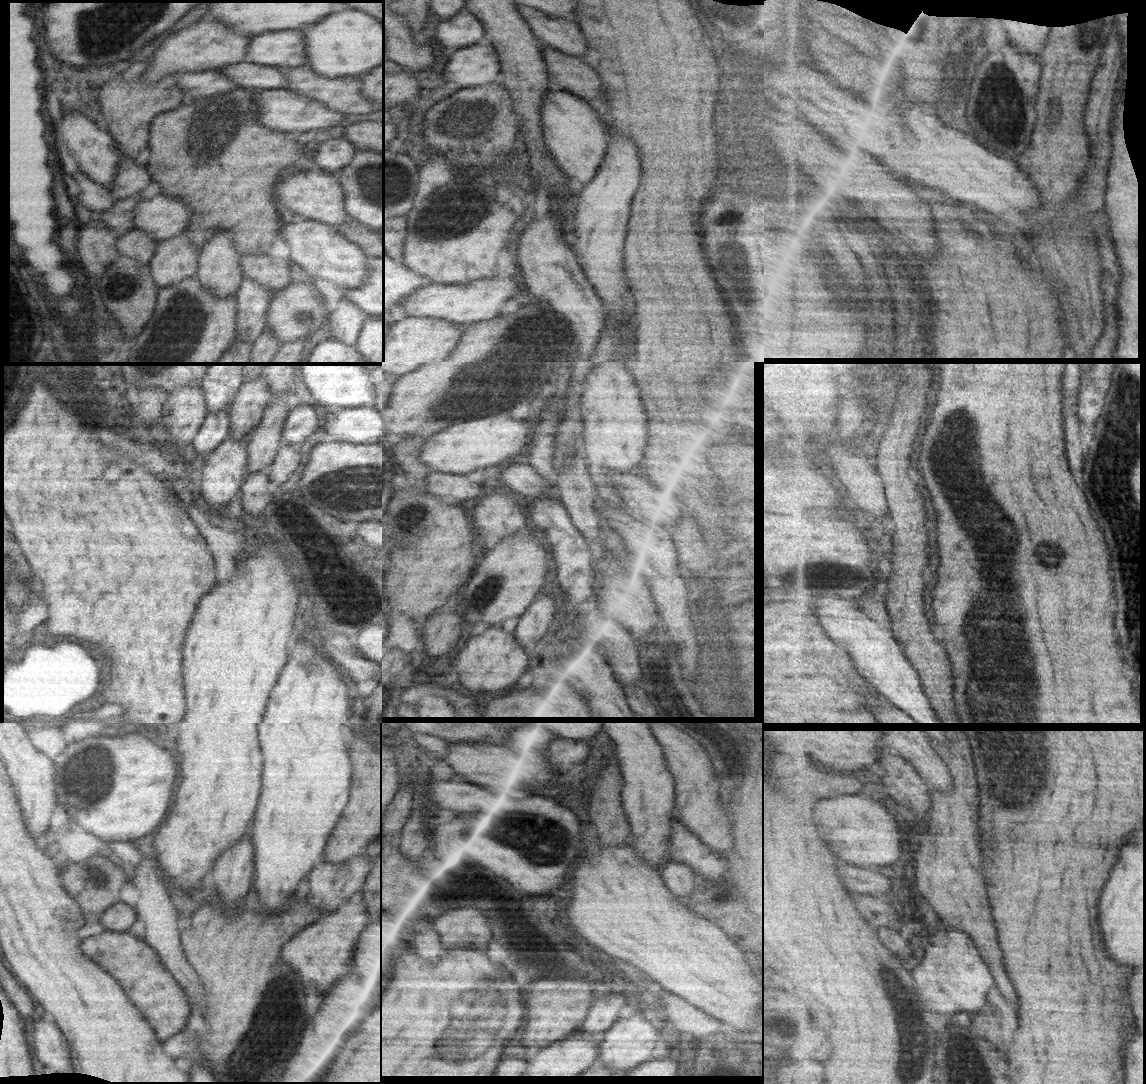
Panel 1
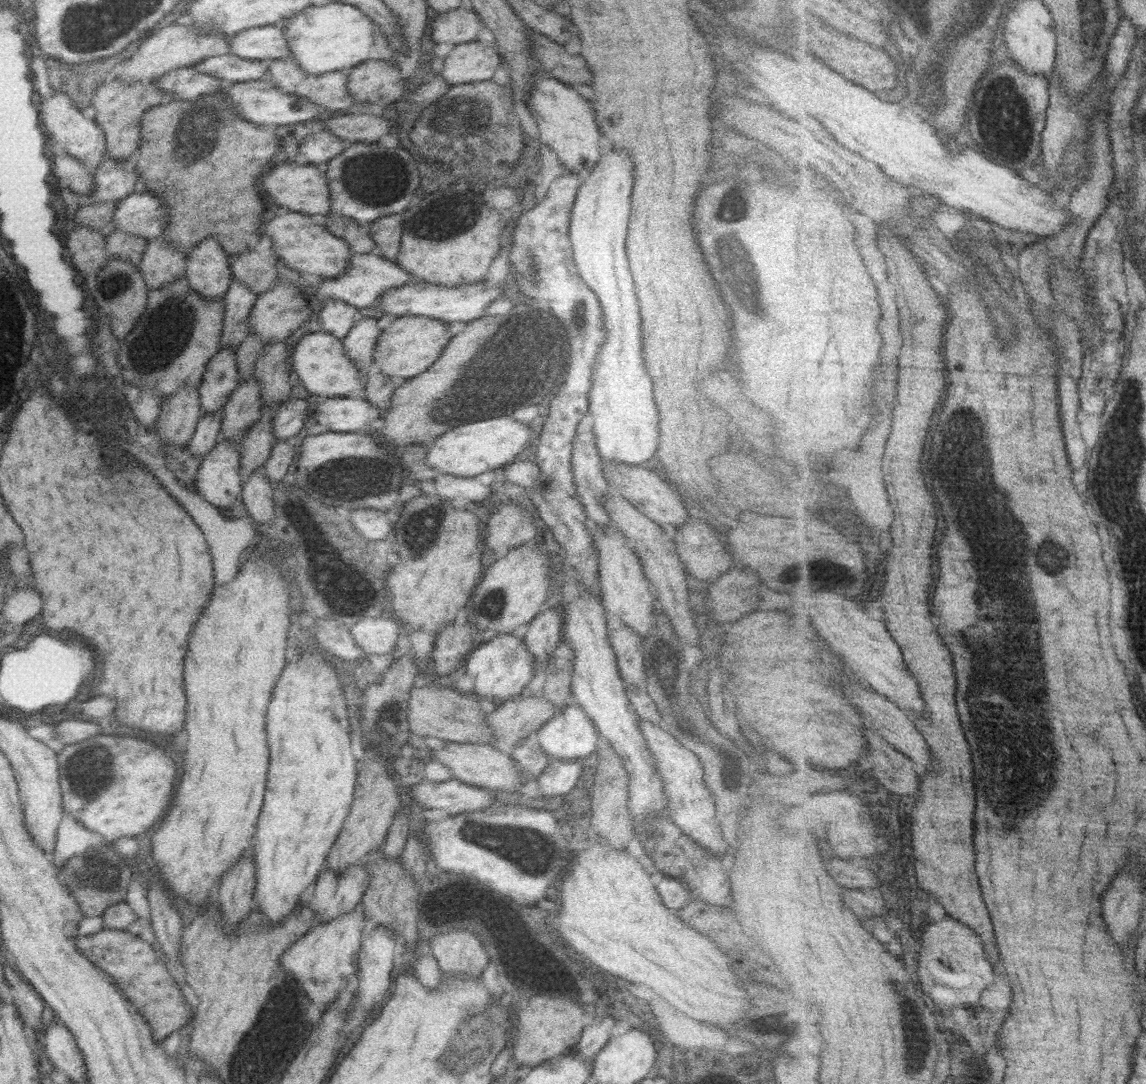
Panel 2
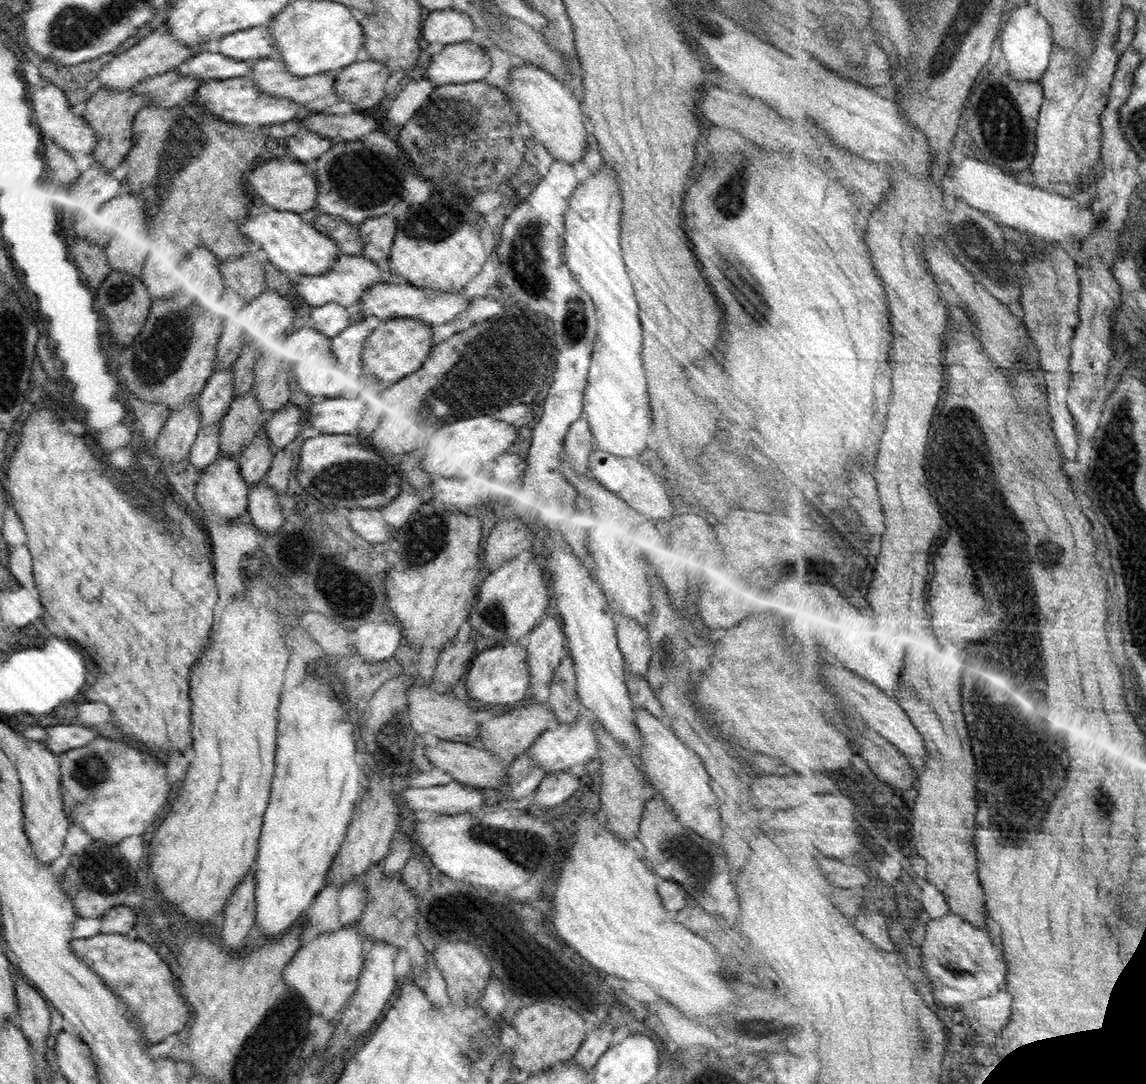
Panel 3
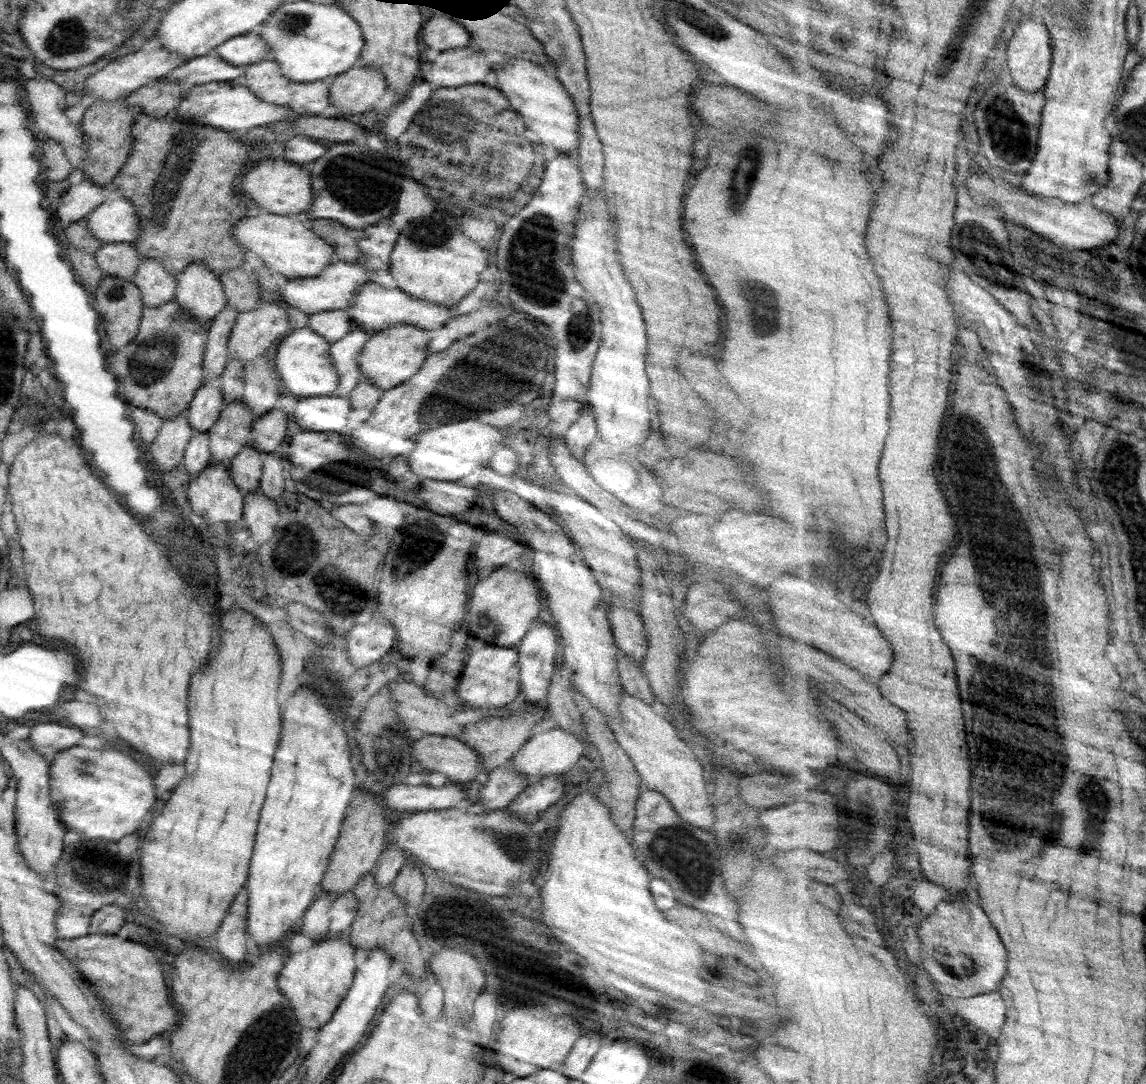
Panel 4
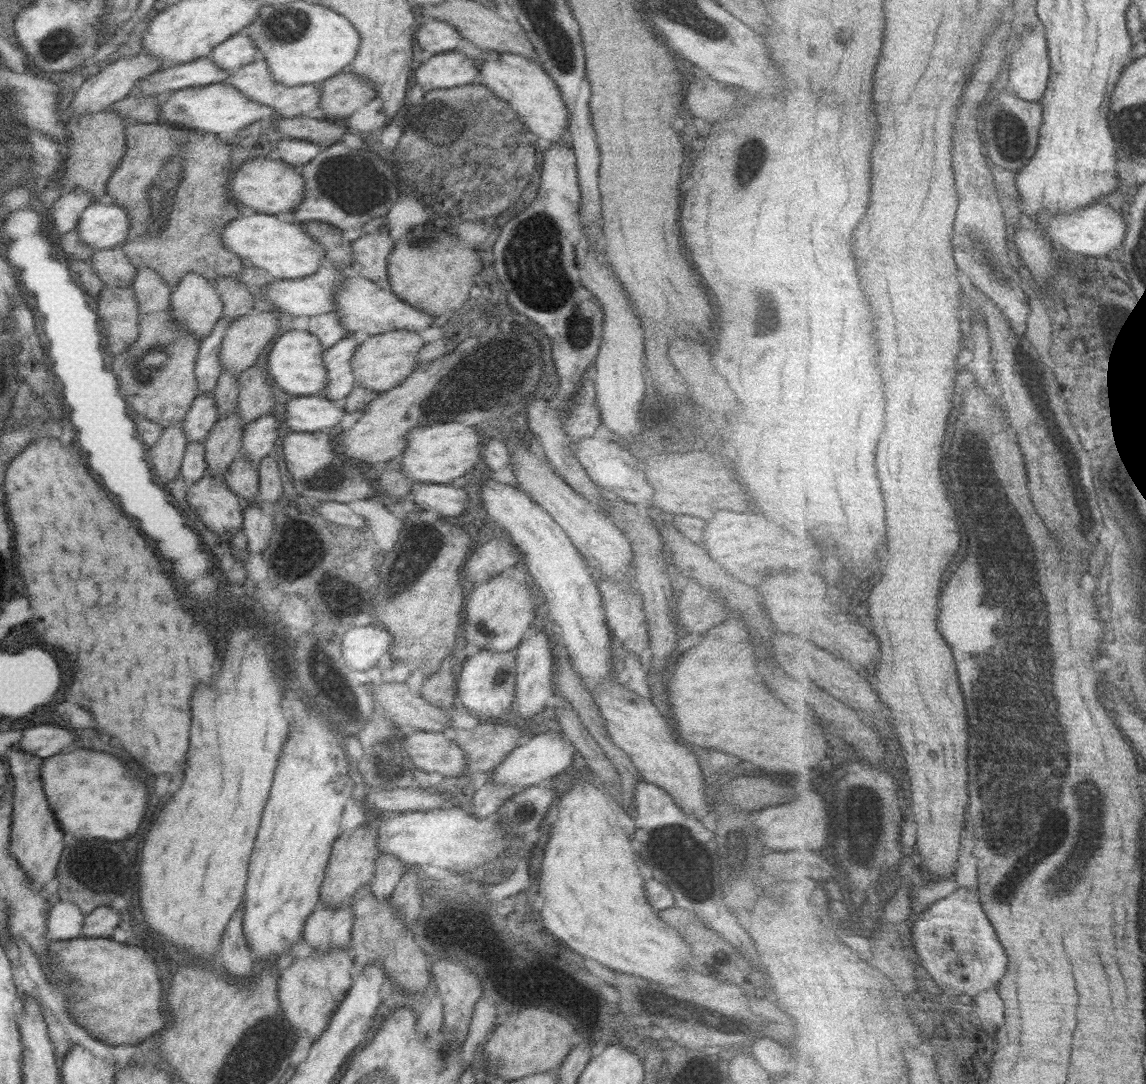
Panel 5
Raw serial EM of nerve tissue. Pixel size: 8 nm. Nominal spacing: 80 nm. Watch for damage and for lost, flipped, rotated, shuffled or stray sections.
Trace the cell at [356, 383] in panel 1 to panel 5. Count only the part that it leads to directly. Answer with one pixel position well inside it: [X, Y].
[295, 363]

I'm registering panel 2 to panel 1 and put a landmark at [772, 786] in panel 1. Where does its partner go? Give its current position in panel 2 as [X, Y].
[772, 783]

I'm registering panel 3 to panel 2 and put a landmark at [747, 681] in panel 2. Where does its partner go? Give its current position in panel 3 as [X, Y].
[751, 683]

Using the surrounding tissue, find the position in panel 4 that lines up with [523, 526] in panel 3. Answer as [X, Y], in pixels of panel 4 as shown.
[518, 525]

